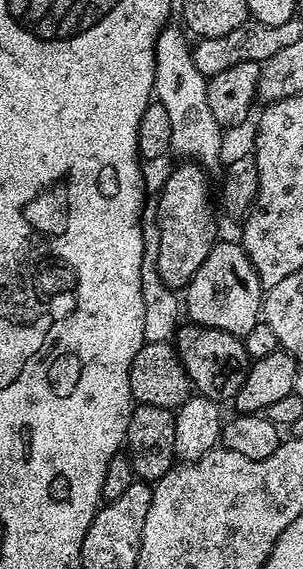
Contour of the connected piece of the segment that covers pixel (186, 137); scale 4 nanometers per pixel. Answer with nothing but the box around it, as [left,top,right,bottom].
[154,25,224,169]

